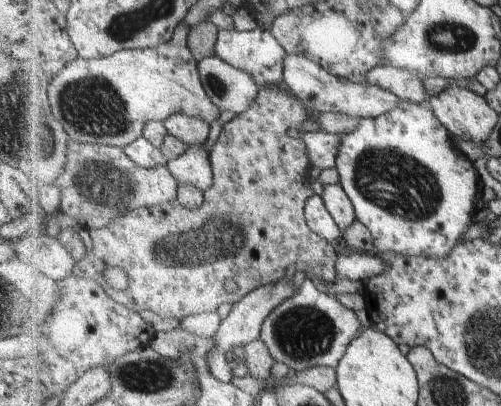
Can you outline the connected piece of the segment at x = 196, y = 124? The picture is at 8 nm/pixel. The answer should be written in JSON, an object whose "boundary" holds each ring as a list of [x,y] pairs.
{"boundary":[[[175,114],[163,122],[169,134],[179,138],[188,146],[205,146],[211,136],[211,124],[186,114]]]}

